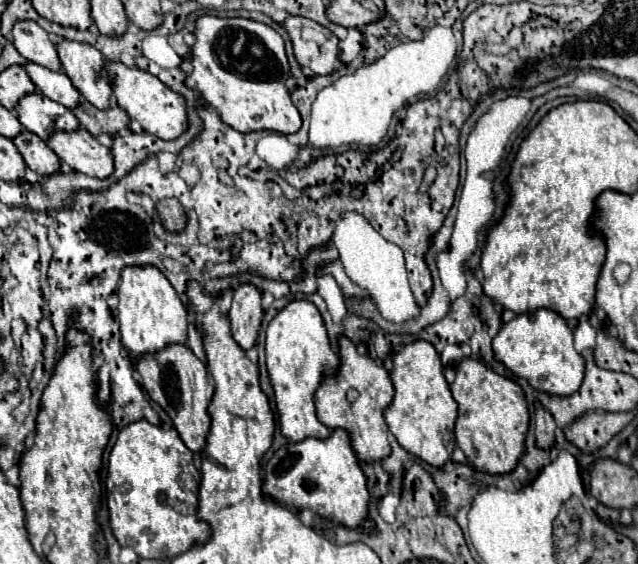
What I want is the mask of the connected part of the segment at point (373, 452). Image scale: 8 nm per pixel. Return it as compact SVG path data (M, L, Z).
M349 338L339 340L339 358L341 366L337 376L327 378L315 396L317 418L327 428L347 430L351 436L353 452L361 462L377 462L391 454L391 446L387 442L389 430L383 420L383 410L393 400L393 384L389 380L389 372L379 368L379 364L367 354L361 356L357 346Z

